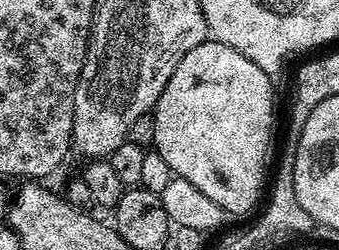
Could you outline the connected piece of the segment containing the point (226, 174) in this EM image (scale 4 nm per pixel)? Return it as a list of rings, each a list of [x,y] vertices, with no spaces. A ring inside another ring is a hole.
[[[208,41],[181,57],[153,108],[153,149],[165,157],[172,176],[197,185],[228,216],[247,215],[256,206],[255,211],[261,203],[259,194],[265,191],[263,178],[269,175],[267,154],[275,131],[275,91],[271,79],[245,53]]]

